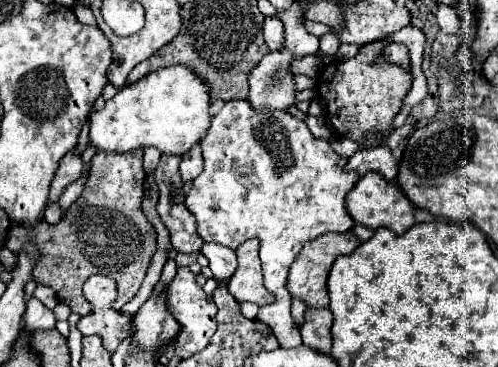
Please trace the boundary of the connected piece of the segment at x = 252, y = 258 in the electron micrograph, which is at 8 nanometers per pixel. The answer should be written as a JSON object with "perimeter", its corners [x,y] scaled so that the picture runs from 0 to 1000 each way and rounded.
{"perimeter":[[[490,657],[478,678],[478,728],[458,766],[458,787],[478,826],[510,820],[518,831],[538,831],[550,820],[550,804],[530,782],[526,733],[518,711],[518,657]]]}

